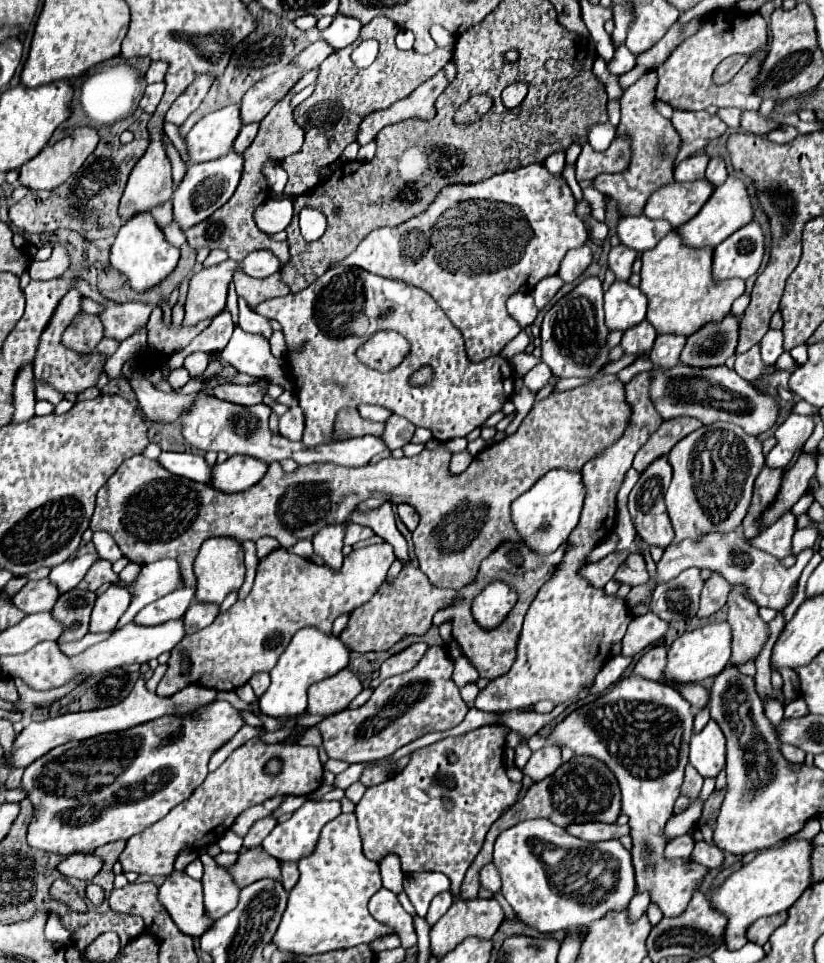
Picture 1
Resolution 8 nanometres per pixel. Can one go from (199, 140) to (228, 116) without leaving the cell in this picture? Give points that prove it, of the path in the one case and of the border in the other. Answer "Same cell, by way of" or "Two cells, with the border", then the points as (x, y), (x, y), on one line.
Same cell, by way of (210, 141)

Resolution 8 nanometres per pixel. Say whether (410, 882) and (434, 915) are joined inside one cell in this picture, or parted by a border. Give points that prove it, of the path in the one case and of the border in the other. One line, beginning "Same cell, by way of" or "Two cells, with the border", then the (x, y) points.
Two cells, with the border (425, 919), (432, 899), (436, 895), (448, 891)

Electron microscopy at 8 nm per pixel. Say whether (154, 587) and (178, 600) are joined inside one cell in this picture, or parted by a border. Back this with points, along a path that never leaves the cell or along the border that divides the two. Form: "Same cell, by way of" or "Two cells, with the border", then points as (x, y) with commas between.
Two cells, with the border (134, 622), (134, 618), (143, 607), (184, 586)

